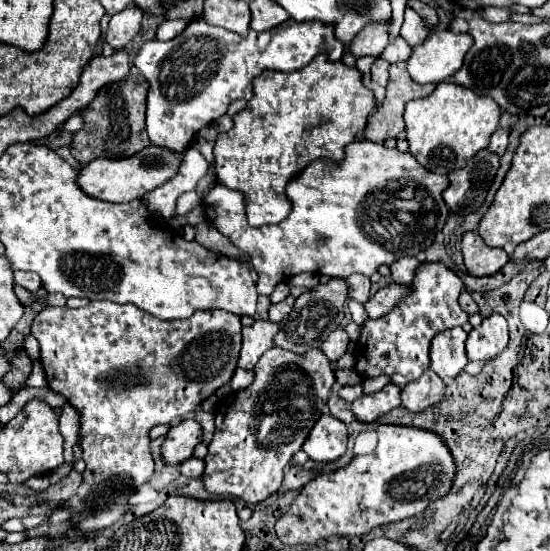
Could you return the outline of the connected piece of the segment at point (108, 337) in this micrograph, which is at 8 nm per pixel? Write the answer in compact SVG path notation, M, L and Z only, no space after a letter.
M89 302L85 308L45 306L33 320L31 334L41 344L41 364L49 388L69 400L81 414L79 444L87 464L83 484L67 502L81 530L107 528L129 510L127 496L153 476L149 430L157 424L175 424L193 414L217 388L229 384L241 350L241 316L225 310L197 310L187 320L157 320L131 304Z

